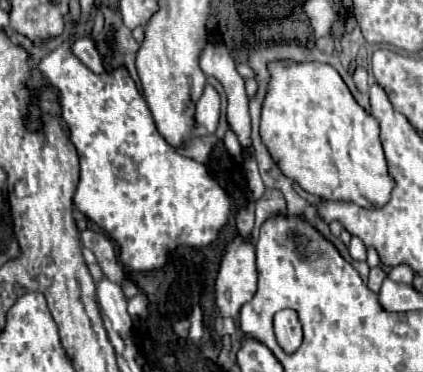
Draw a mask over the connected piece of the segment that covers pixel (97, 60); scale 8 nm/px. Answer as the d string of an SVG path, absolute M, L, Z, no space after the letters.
M78 38L78 42L74 42L72 50L92 72L104 72L102 58L100 58L96 46L90 42L90 38Z

